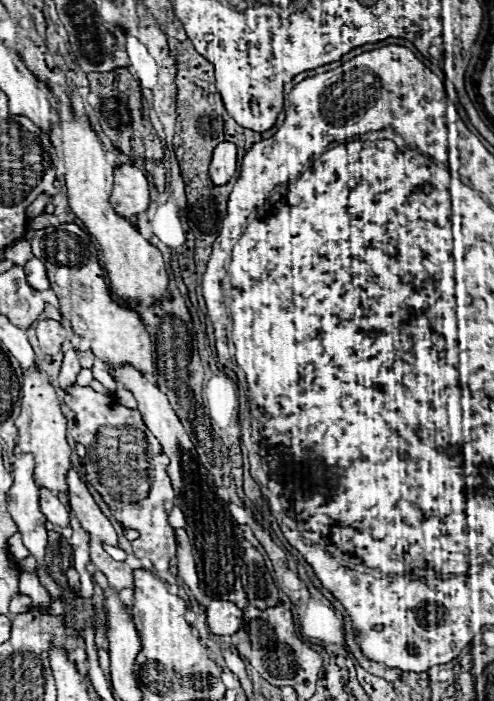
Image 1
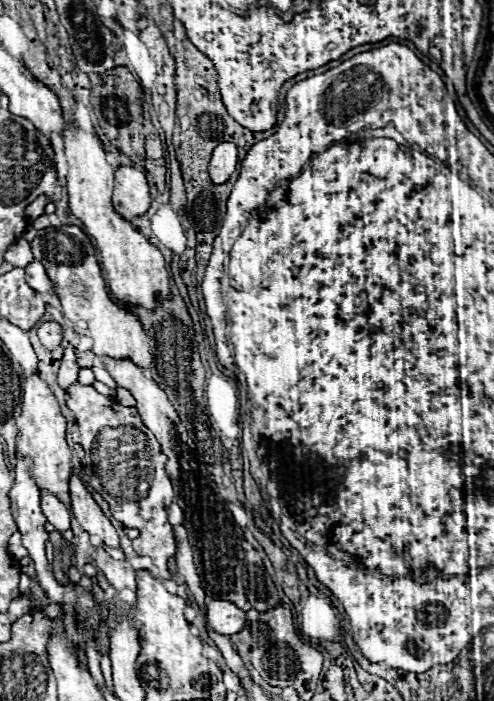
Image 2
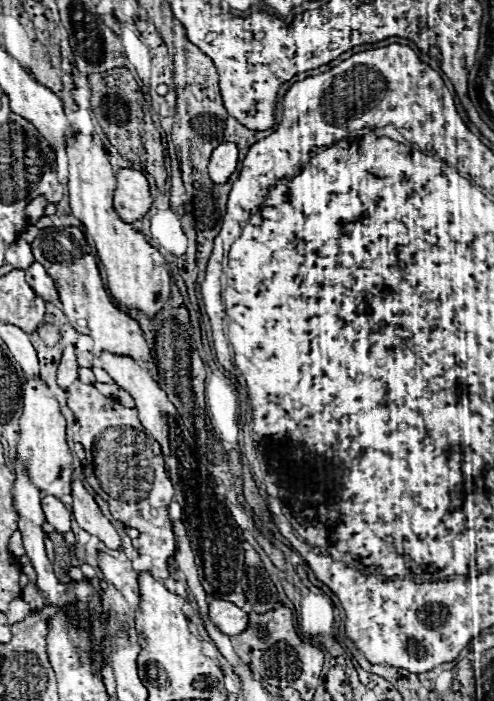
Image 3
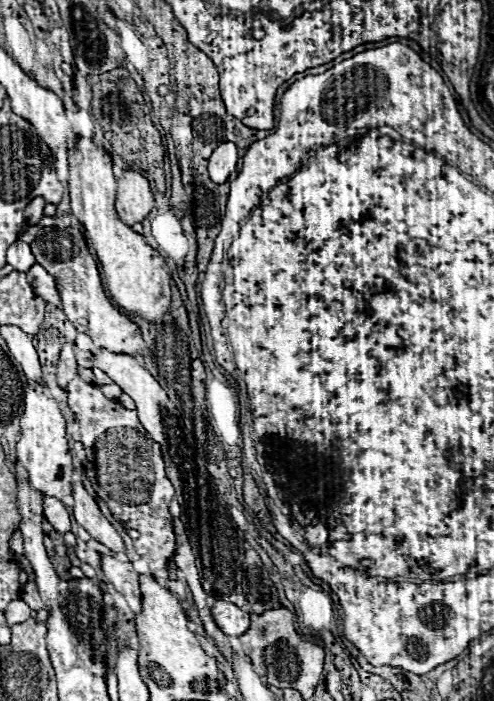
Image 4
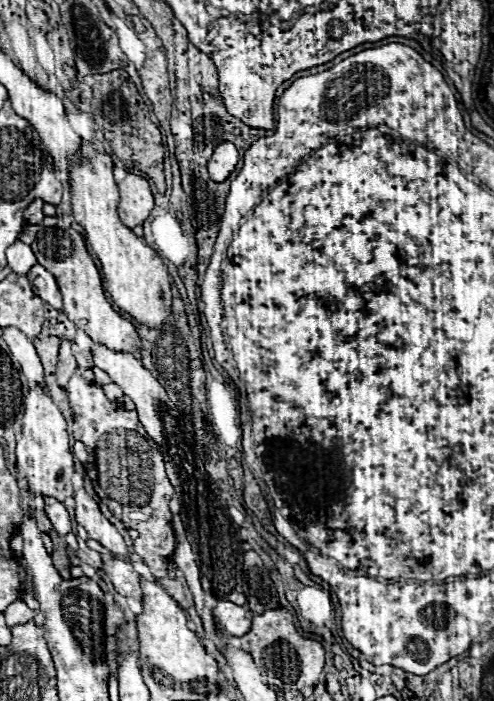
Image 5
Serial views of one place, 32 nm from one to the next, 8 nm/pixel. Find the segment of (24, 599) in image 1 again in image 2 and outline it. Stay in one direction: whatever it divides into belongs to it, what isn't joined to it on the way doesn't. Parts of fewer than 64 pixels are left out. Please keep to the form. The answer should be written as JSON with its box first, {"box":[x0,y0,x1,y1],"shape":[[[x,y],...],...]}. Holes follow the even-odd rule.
{"box":[8,596,32,622],"shape":[[[18,596],[18,598],[14,598],[14,600],[10,602],[10,610],[8,610],[8,618],[10,618],[10,622],[14,622],[16,618],[20,618],[22,614],[28,614],[28,612],[32,610],[30,604],[32,604],[32,602],[30,602],[26,596]]]}

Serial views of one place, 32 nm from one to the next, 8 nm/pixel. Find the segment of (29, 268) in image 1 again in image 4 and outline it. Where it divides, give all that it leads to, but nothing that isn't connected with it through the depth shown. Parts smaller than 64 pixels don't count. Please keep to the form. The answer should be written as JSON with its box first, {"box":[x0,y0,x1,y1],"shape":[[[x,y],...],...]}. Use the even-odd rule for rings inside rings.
{"box":[26,264,60,306],"shape":[[[34,264],[26,272],[26,280],[30,282],[30,286],[34,288],[34,292],[38,296],[42,296],[46,302],[50,302],[54,306],[60,306],[60,296],[58,296],[58,290],[56,290],[56,282],[40,264]]]}

